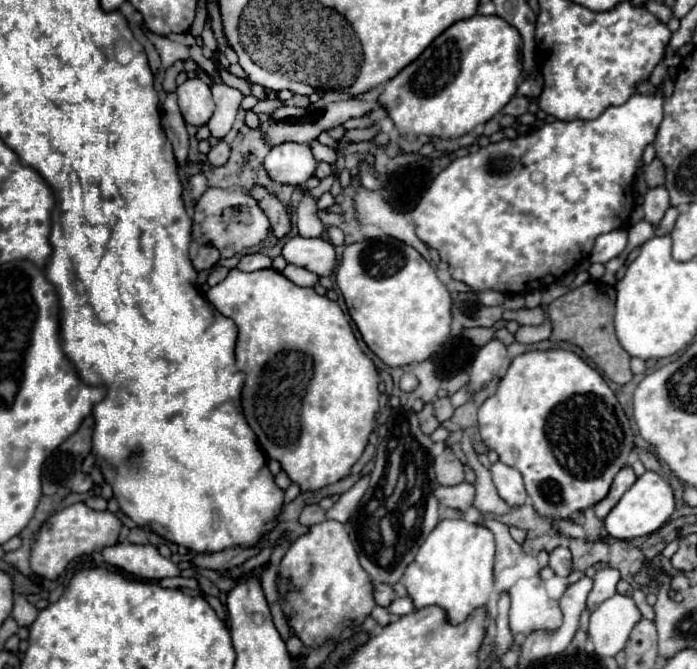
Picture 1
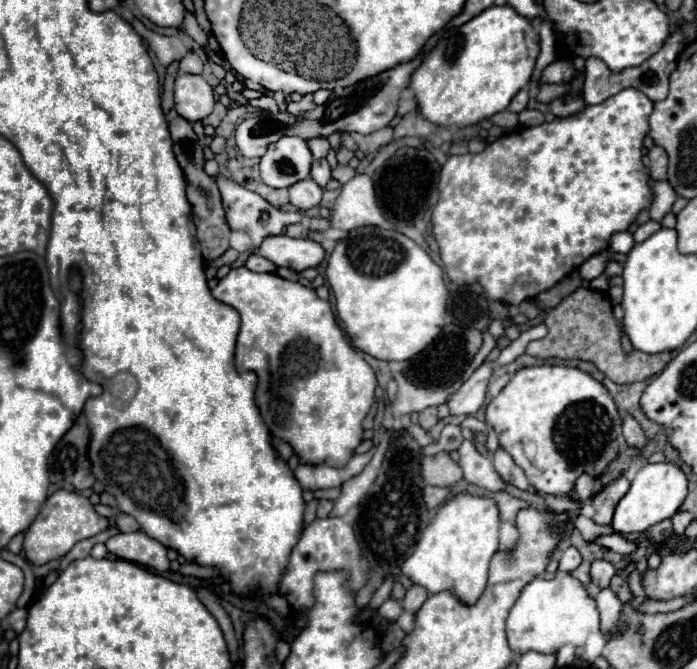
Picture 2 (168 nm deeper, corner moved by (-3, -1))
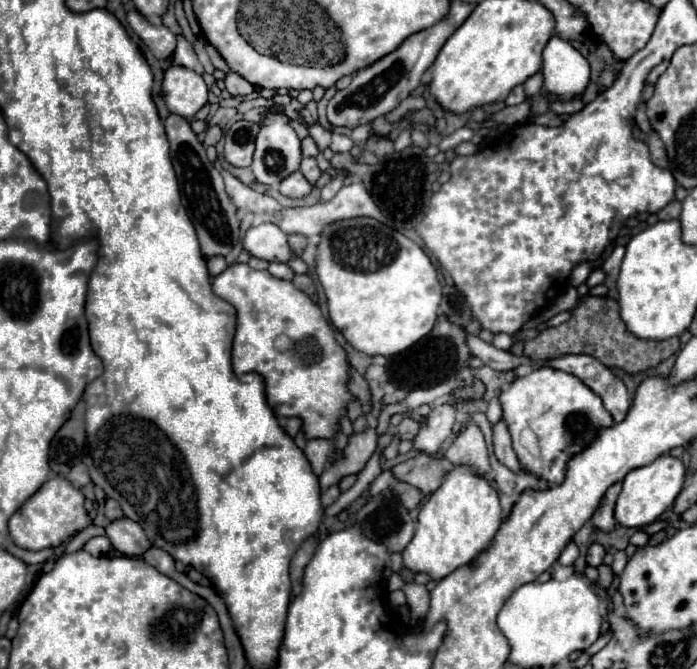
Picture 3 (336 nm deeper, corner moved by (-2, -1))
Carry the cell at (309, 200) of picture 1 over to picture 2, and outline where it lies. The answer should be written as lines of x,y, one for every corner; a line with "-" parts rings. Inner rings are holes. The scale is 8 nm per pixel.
304,178
296,184
292,184
288,188
288,192
290,192
290,202
298,210
310,210
320,204
324,190
320,186
316,186
316,182
312,182
312,178

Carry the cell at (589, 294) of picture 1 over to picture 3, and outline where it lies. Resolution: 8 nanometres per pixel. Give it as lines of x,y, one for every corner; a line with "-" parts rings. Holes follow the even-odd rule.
587,296
581,300
579,306
575,306
571,318
555,328
545,328
537,338
533,340
527,340
525,342
525,350
523,354
535,362
545,362
545,360
551,360
551,358
559,358
559,356
565,356
565,354
589,354
593,358
597,358
599,362
603,362
605,366
609,368
623,368
625,372
629,374
637,374
637,372
643,372
647,368
655,368
659,362
667,360
671,354
675,354
679,350
679,338
669,338
669,340
641,340
641,338
635,338
627,328
625,328
625,322
619,318
619,304
617,300
609,298
609,296

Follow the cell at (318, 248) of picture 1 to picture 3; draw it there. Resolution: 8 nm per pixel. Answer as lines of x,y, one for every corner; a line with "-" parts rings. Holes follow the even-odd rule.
271,222
251,226
243,236
243,248
267,262
287,262
293,258
293,252
287,244
287,234

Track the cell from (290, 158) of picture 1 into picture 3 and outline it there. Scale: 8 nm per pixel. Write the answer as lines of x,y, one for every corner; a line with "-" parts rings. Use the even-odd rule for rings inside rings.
267,110
261,114
261,128
255,138
255,154
251,170
255,174
255,180
261,184
267,184
271,188
277,188
283,178
293,174
301,164
301,140
297,138
291,118
283,114
281,110

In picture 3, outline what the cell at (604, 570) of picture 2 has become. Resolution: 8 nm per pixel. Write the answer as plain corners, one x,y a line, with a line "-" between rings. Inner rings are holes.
591,544
587,552
587,564
597,568
603,562
603,556
605,556
605,548
601,544

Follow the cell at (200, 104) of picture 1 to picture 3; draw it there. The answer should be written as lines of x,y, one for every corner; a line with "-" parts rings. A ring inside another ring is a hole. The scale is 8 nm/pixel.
171,64
163,72
163,98
169,112
193,118
207,102
207,84
199,74
183,66

